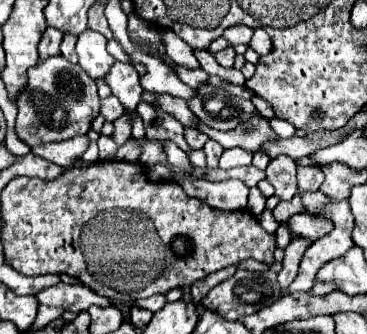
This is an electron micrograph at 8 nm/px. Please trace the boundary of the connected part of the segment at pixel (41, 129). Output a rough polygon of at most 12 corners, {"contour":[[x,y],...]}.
{"contour":[[60,55],[28,69],[16,133],[36,147],[86,135],[96,83]]}

